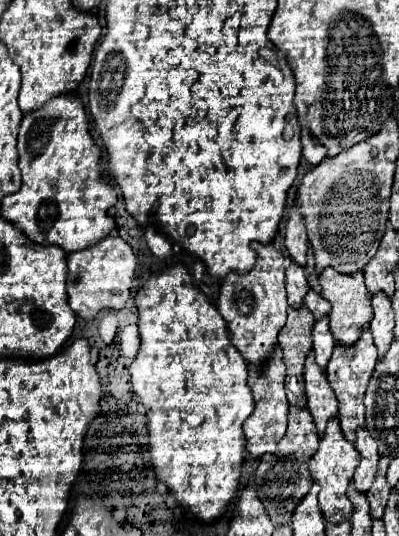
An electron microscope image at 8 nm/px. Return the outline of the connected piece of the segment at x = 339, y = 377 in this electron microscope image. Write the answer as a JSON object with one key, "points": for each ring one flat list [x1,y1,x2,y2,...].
{"points":[[364,330,362,338,356,342,356,346,348,354,342,354,340,346,336,346,336,350,328,362,326,376,338,398,338,404,340,404,340,412,338,412,340,428,344,432,344,438,350,444,354,444,354,440,356,440,356,430,364,426,364,402,362,400,364,400,364,392,368,388,368,382,372,378,374,366,376,366,376,346,372,342,370,330]]}

